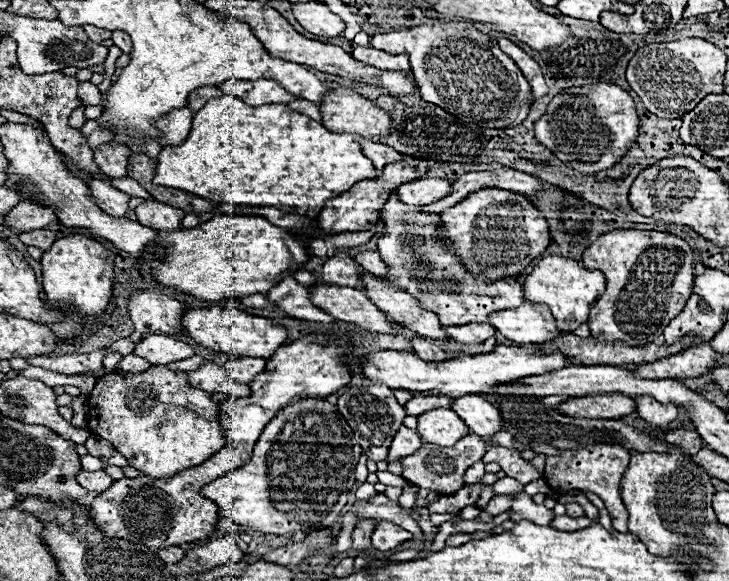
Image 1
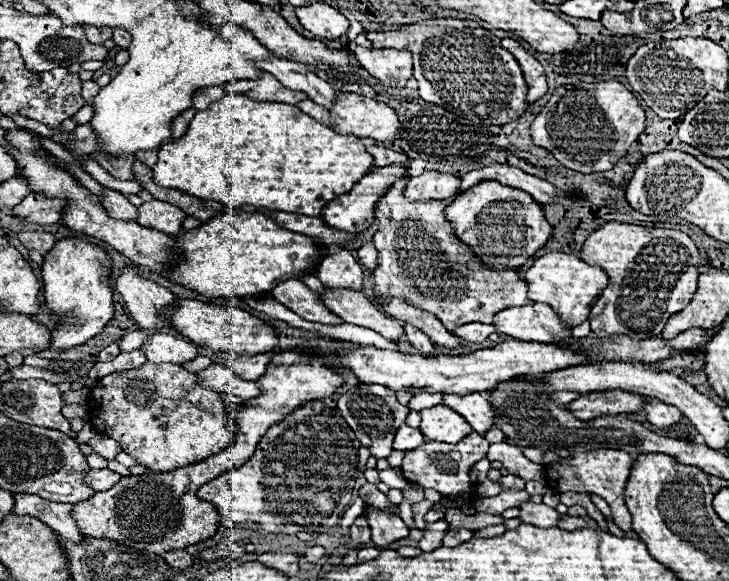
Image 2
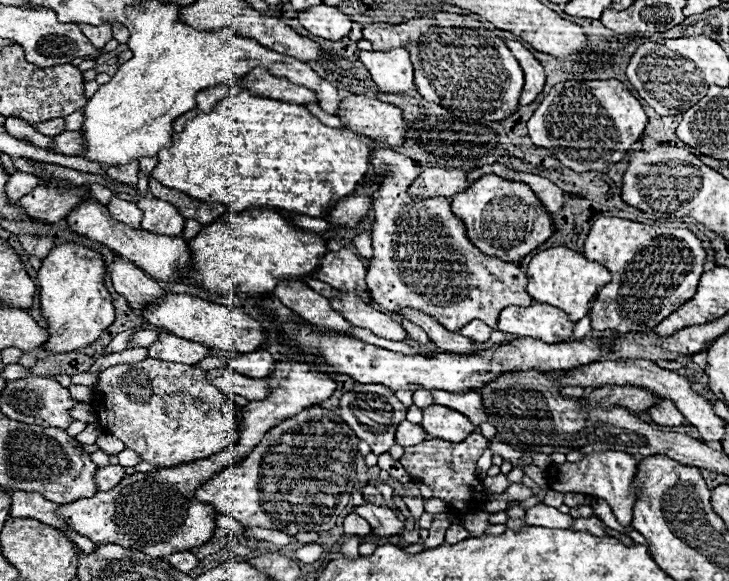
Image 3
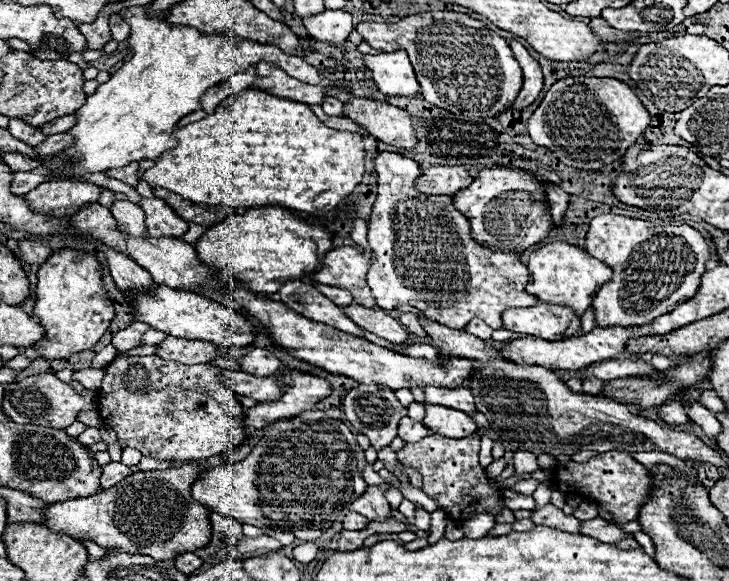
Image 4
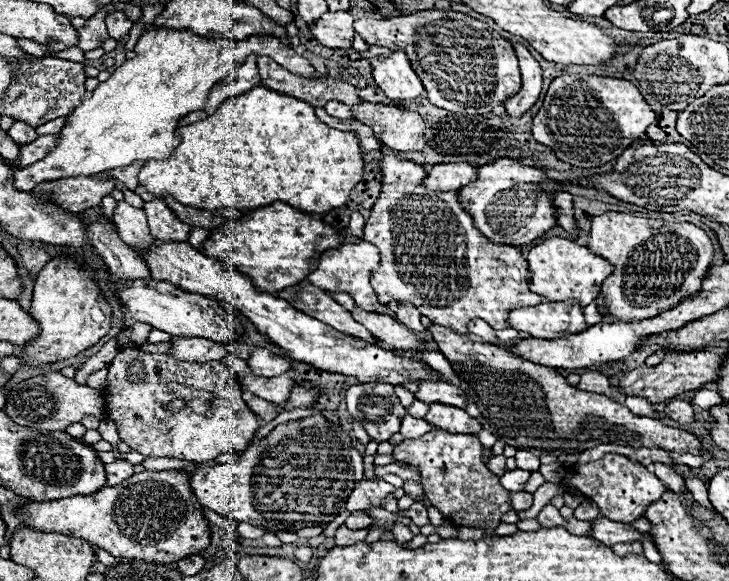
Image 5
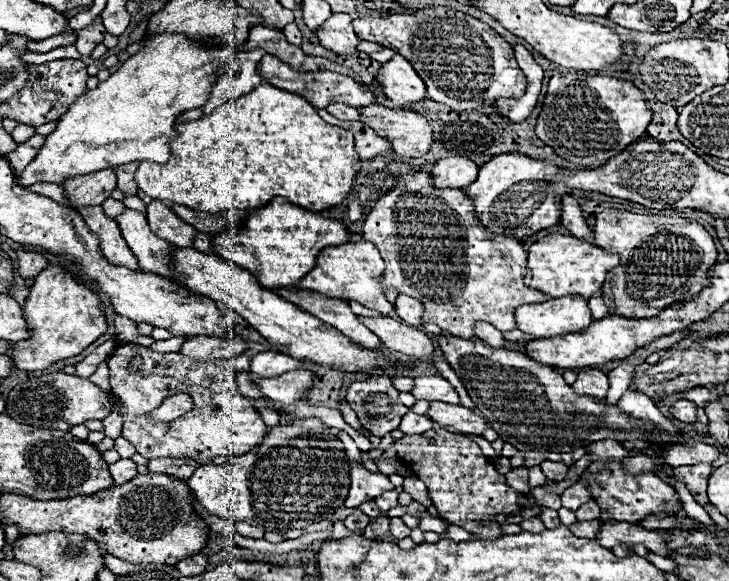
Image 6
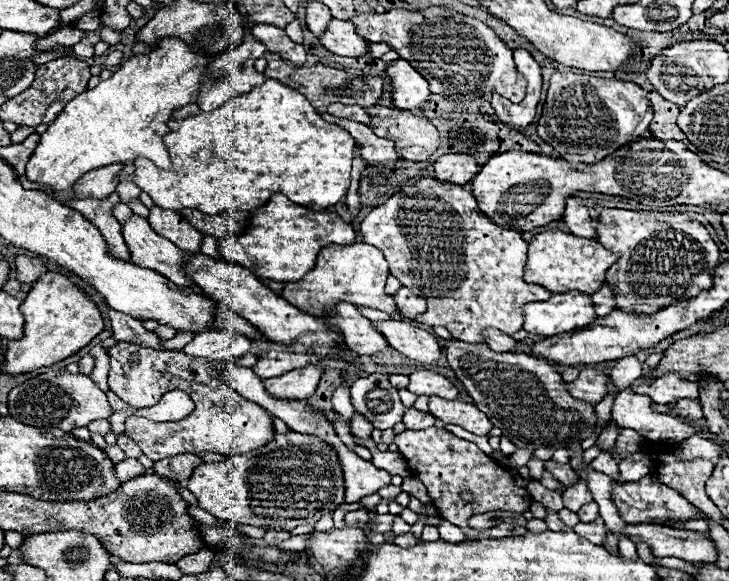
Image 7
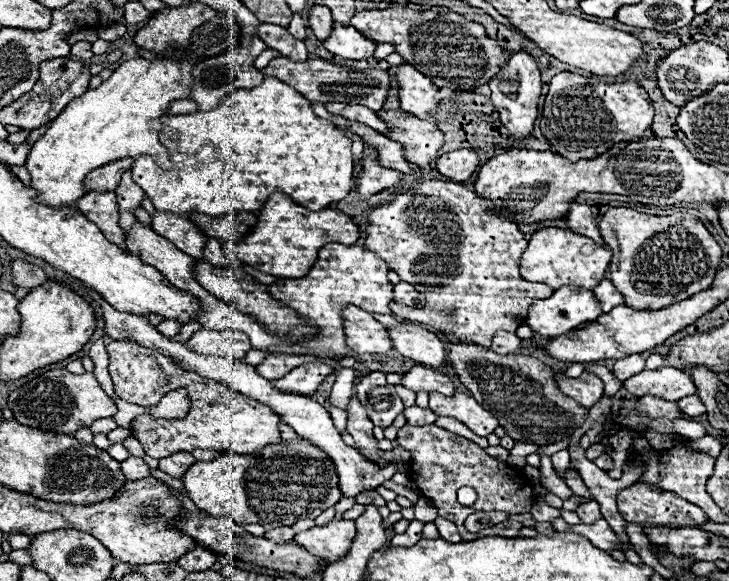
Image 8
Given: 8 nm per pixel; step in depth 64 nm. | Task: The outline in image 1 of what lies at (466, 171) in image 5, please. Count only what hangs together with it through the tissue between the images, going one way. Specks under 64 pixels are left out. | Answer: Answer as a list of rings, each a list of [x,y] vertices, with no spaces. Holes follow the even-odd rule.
[[[424,176],[412,182],[406,182],[398,188],[398,196],[402,202],[408,202],[410,206],[424,206],[432,204],[436,200],[446,198],[452,192],[452,182],[446,178],[432,178]]]

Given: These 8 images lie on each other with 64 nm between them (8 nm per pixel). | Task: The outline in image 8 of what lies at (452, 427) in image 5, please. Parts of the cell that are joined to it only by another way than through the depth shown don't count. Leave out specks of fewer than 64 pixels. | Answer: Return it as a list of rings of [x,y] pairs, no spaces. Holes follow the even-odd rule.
[[[430,392],[430,410],[438,416],[452,416],[464,422],[478,436],[488,436],[500,426],[498,418],[484,410],[470,392],[456,392],[454,396]]]

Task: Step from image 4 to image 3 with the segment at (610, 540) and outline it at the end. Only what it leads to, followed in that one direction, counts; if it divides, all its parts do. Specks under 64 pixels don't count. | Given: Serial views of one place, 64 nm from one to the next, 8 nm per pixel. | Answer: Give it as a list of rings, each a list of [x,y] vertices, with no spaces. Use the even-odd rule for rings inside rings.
[[[592,516],[592,518],[578,518],[578,520],[574,520],[572,528],[578,530],[578,532],[588,532],[588,534],[598,536],[598,538],[610,538],[610,534],[604,528],[602,520],[596,518],[596,516]]]

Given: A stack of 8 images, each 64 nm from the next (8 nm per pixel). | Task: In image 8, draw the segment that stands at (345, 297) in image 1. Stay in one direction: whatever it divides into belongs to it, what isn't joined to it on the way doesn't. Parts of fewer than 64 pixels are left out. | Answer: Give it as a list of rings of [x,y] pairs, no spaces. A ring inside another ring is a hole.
[[[416,324],[390,326],[390,338],[394,348],[404,356],[422,366],[440,368],[446,364],[444,342],[434,334]]]

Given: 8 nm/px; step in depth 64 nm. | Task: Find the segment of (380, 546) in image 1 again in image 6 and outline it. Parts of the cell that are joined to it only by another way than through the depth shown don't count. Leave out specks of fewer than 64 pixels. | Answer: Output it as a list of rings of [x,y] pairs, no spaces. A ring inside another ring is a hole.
[[[350,460],[350,480],[350,490],[344,502],[348,508],[354,508],[366,500],[378,498],[388,490],[394,490],[394,484],[388,480],[386,474],[370,472],[362,462],[356,464]]]

